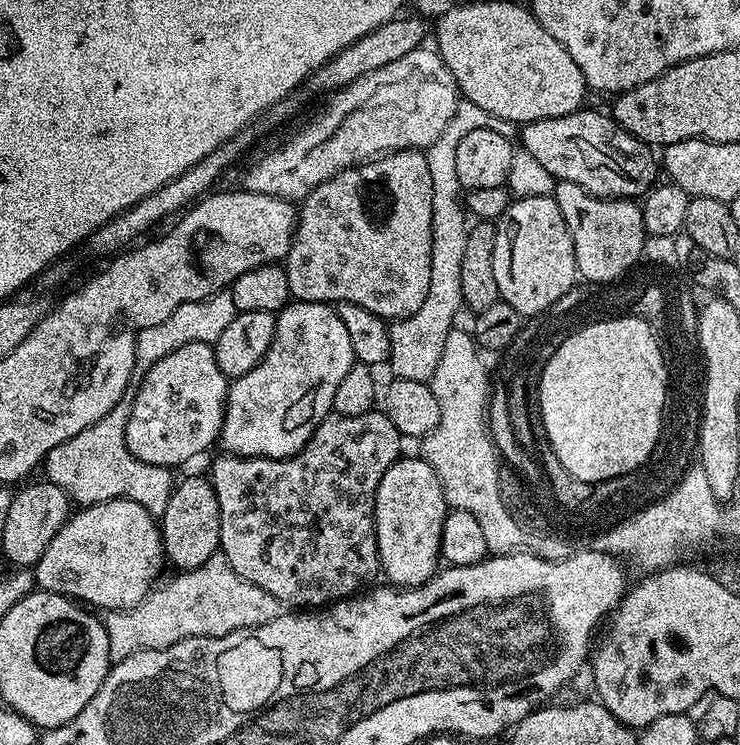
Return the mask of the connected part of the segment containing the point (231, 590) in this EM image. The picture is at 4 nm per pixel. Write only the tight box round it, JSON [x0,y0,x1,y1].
[103,576,282,664]

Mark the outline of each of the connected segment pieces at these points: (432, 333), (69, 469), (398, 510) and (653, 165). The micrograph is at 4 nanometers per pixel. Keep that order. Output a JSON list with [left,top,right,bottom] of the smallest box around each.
[[388,99,482,378],[42,399,174,514],[376,458,449,590],[519,110,658,200]]

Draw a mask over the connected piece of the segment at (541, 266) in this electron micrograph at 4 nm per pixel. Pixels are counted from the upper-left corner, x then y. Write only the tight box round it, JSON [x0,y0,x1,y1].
[494,195,578,318]

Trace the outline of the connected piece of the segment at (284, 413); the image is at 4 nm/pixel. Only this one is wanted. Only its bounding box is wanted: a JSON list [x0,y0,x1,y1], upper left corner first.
[218,302,356,460]

